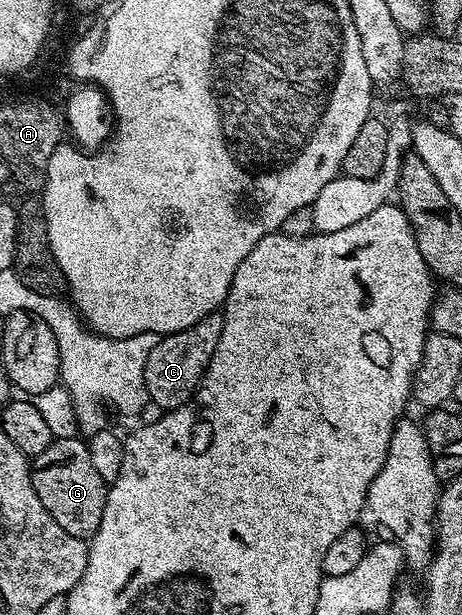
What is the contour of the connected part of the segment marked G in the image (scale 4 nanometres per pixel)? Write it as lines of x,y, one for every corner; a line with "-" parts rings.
78,436
54,439
54,443
33,458
30,479
32,488
36,488
36,496
40,496
40,504
48,508
48,516
52,516
68,536
89,540
100,528
108,484
100,472
96,472
86,442
80,439

